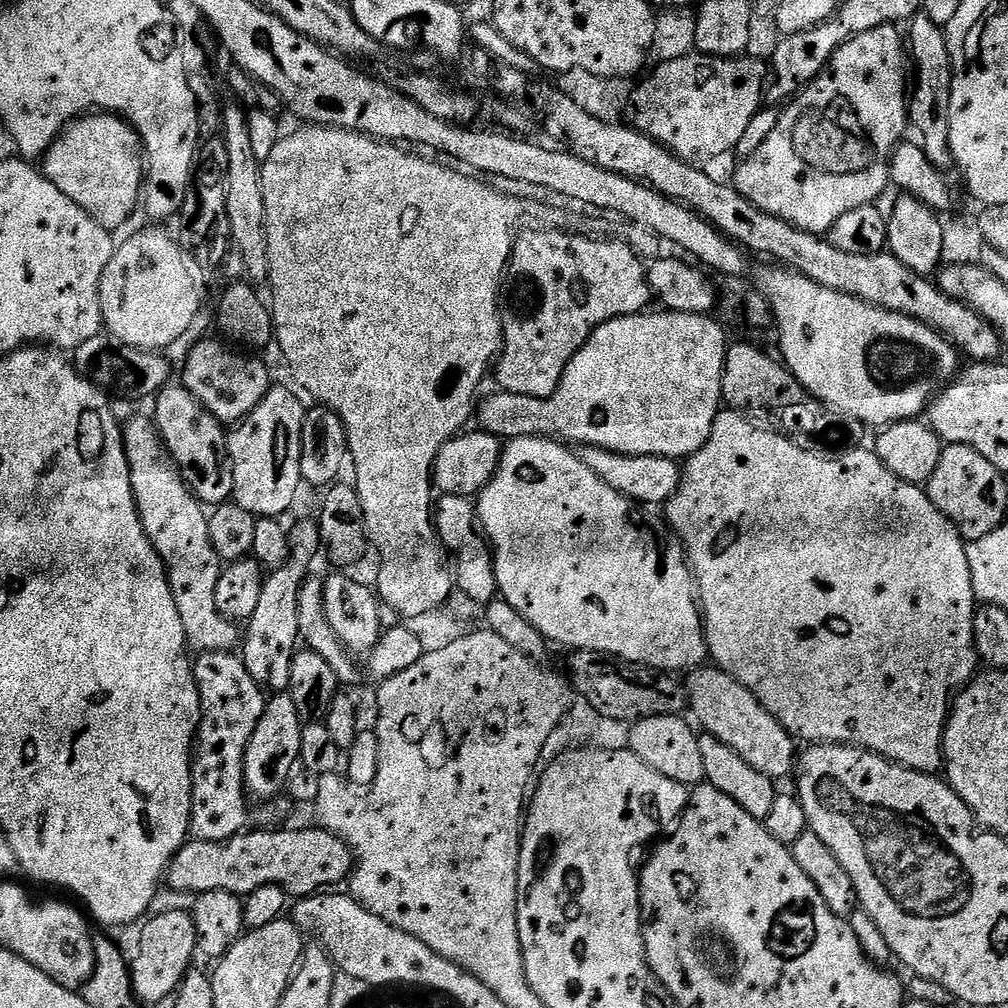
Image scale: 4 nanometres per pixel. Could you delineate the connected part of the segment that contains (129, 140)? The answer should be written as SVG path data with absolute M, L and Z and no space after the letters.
M85 114L71 121L44 153L42 171L103 228L117 230L141 207L146 157L140 135L119 114Z

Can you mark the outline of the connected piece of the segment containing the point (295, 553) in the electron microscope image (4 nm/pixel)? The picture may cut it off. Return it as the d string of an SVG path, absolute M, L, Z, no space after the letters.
M315 523L300 524L291 529L288 545L291 554L282 567L267 573L262 586L262 599L254 614L246 621L242 632L242 659L250 678L258 682L261 688L272 694L287 693L290 686L290 666L296 657L301 643L298 630L298 594L305 580L309 579L312 563L316 555L321 555L320 529Z

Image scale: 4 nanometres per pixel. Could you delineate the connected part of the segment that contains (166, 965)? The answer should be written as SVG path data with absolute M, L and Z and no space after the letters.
M172 908L154 916L143 921L145 924L136 944L136 957L133 955L130 960L132 989L144 1006L152 1006L171 997L193 967L192 955L195 957L198 952L191 911Z

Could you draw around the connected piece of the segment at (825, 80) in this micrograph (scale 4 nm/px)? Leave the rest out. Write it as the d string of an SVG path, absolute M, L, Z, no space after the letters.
M883 24L880 28L875 28L866 34L847 40L832 55L832 60L827 68L780 112L778 126L774 126L774 130L770 133L770 138L766 138L766 142L762 142L762 146L758 146L758 150L754 150L752 156L743 157L739 161L740 169L736 172L736 180L734 179L736 191L741 192L750 202L754 202L754 206L766 210L766 214L774 214L802 230L817 234L828 233L832 229L832 224L838 222L838 218L842 218L842 214L846 214L846 210L858 210L858 206L876 204L879 201L879 196L884 191L889 191L890 188L888 163L892 161L892 151L895 150L897 144L905 139L904 131L909 131L910 128L908 118L910 96L906 88L904 92L904 60L906 64L906 40L899 27Z

